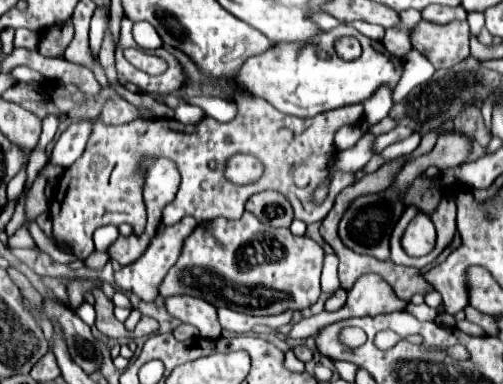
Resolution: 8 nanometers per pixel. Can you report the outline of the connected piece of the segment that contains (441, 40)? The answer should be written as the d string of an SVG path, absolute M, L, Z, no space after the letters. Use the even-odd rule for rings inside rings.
M421 20L411 32L413 50L421 52L435 68L451 68L469 56L469 24L433 24Z

